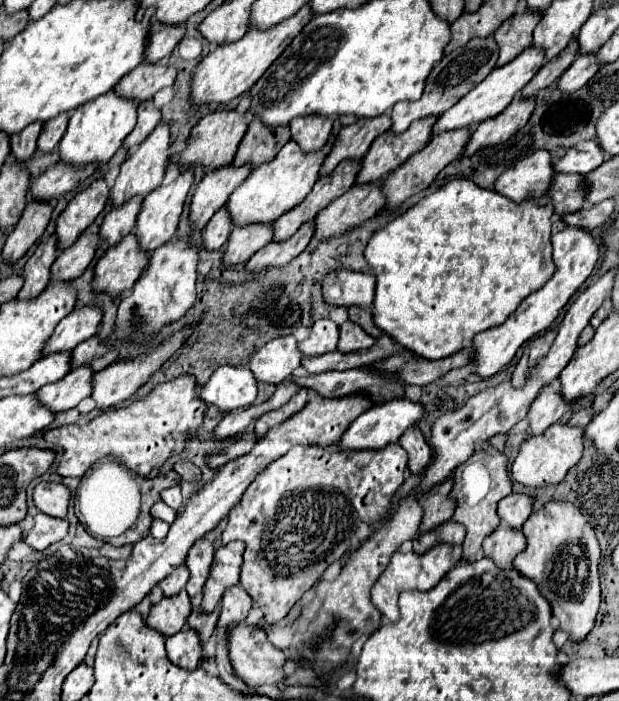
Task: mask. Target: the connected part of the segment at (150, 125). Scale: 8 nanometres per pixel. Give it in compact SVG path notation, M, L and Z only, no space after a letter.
M152 101L138 103L138 123L132 129L132 133L124 139L124 147L130 149L130 147L142 143L154 131L154 127L158 123L160 123L160 111L152 105Z

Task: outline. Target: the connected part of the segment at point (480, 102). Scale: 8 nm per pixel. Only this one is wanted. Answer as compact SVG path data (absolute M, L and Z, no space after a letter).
M528 47L524 53L520 53L514 61L502 65L502 67L496 67L484 81L480 81L468 95L464 95L454 107L450 107L446 113L438 115L434 127L432 127L432 135L438 135L442 131L450 131L450 129L468 129L472 125L478 125L486 119L492 119L496 117L498 113L502 113L510 101L514 99L514 95L534 77L534 73L544 65L544 55L534 49L534 47Z

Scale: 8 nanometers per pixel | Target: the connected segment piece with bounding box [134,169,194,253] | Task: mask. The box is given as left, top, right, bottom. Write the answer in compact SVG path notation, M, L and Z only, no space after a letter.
M188 169L182 175L178 175L178 179L174 183L160 185L158 189L154 189L150 195L144 197L138 219L136 219L136 227L134 227L134 235L136 235L138 245L140 245L142 251L152 253L156 247L162 247L164 243L168 243L172 239L172 235L176 233L176 227L178 227L178 219L180 219L188 189L192 185L192 179L194 179L194 175Z

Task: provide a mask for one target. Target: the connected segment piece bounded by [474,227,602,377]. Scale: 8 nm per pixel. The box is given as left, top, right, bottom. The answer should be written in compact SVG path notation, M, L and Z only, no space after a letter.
M566 227L566 229L562 229L562 231L558 231L556 235L552 235L552 247L554 247L554 253L552 253L552 257L554 257L554 263L556 263L556 273L552 275L552 279L542 287L542 289L538 289L538 291L534 291L532 295L528 295L522 303L520 303L520 307L502 323L502 325L496 325L496 327L492 327L492 329L488 329L488 331L484 331L484 333L480 333L480 335L476 335L474 337L474 347L476 347L476 357L474 357L474 361L478 363L478 373L482 375L482 377L492 377L494 373L498 373L502 367L506 367L510 361L512 361L512 357L516 355L516 349L524 343L524 341L528 341L528 339L532 339L532 337L536 337L536 335L540 335L540 333L544 333L552 323L554 323L554 319L558 317L558 313L562 311L562 307L568 303L568 299L578 291L578 287L592 275L592 271L596 269L596 265L598 265L598 261L600 261L600 257L602 257L602 245L600 245L600 241L590 233L590 231L586 231L586 229L578 229L578 227Z

